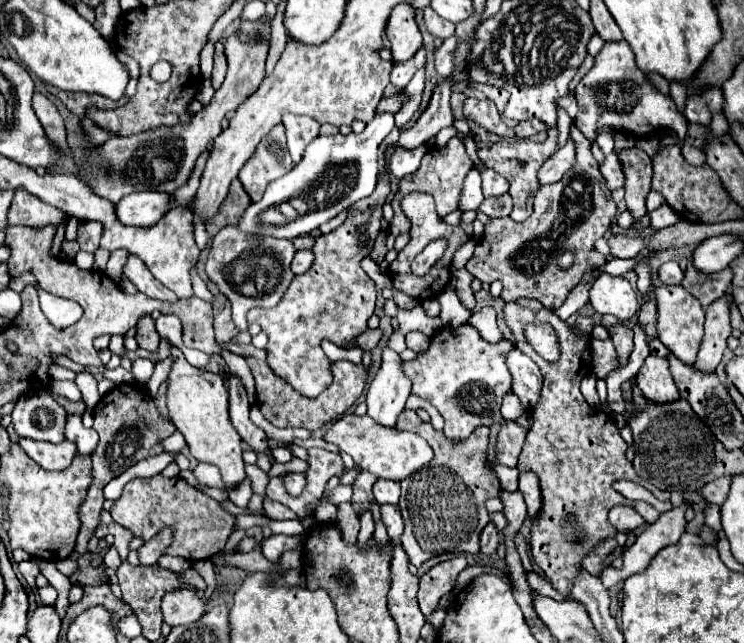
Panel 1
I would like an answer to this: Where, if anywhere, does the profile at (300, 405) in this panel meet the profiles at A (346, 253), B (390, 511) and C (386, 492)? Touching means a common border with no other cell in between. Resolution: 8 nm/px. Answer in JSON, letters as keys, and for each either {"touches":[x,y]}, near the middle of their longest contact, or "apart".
{"A":{"touches":[294,387]},"B":"apart","C":"apart"}

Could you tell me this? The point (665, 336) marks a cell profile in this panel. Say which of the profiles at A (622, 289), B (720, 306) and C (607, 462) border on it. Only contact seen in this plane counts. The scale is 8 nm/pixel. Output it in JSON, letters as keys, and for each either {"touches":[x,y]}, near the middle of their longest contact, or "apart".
{"A":"apart","B":{"touches":[702,336]},"C":"apart"}

